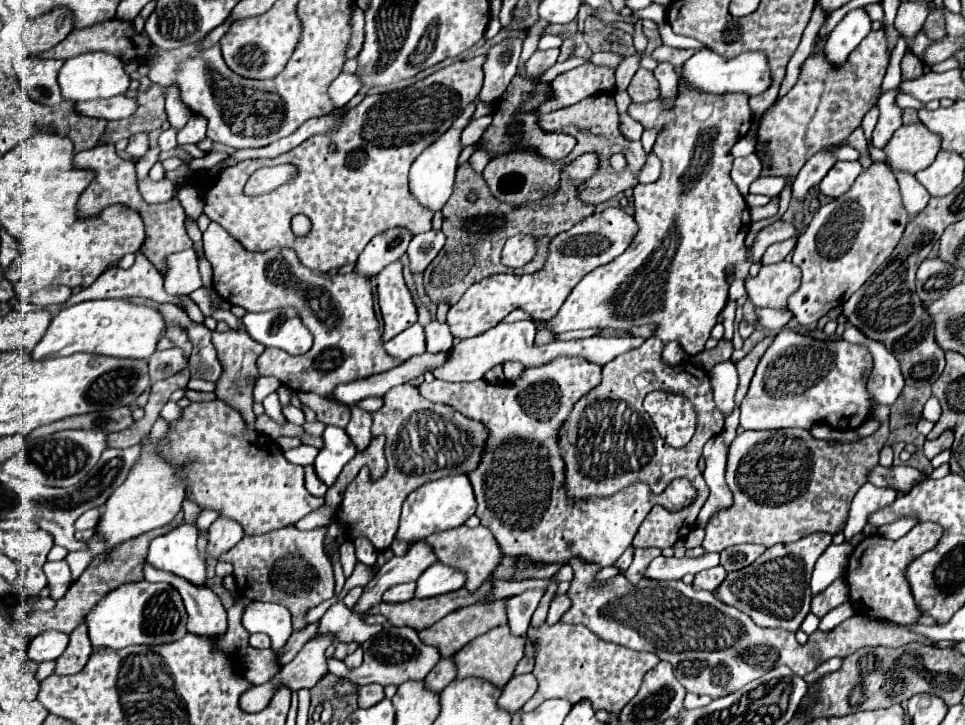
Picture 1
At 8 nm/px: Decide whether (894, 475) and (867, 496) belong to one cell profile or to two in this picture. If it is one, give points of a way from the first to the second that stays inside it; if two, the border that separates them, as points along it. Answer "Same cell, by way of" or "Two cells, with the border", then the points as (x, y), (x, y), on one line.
Two cells, with the border (867, 482), (872, 483), (872, 485), (876, 485), (876, 487), (891, 487), (892, 489), (895, 489), (897, 492), (899, 492), (899, 494)

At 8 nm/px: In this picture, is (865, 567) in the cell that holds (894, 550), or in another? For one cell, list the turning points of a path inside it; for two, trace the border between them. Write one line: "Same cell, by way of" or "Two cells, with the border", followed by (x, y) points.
Same cell, by way of (876, 552), (865, 566)

